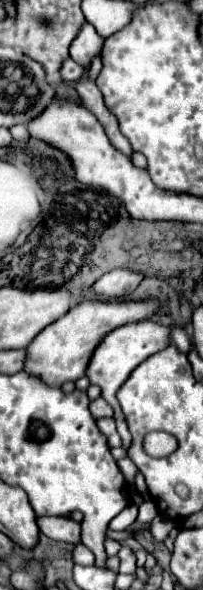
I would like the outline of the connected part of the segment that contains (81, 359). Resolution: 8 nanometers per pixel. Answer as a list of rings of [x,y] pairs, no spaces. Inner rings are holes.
[[[82,301],[74,305],[66,315],[62,315],[58,321],[44,327],[34,341],[26,347],[26,363],[24,371],[40,379],[42,383],[50,387],[60,387],[66,381],[76,381],[84,377],[84,371],[88,367],[90,355],[94,347],[100,343],[102,335],[112,331],[114,327],[120,327],[130,321],[142,321],[148,319],[158,311],[156,301],[126,301],[126,303],[104,303],[104,301]]]

